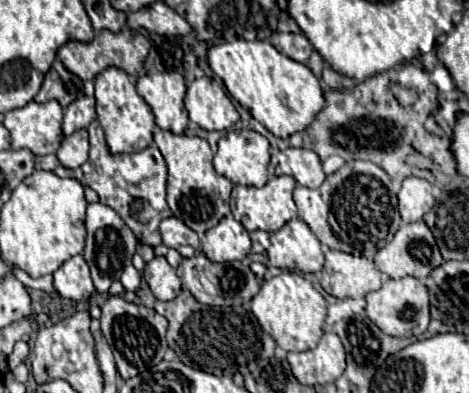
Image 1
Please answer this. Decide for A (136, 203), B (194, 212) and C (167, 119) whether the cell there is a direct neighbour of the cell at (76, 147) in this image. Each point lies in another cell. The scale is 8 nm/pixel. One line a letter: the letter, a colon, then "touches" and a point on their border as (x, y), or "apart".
A: touches (86, 158)
B: apart
C: apart

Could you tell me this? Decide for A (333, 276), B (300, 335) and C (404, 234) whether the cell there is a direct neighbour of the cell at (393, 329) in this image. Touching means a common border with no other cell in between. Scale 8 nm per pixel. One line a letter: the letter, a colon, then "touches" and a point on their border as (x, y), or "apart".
A: touches (374, 290)
B: apart
C: touches (415, 277)

